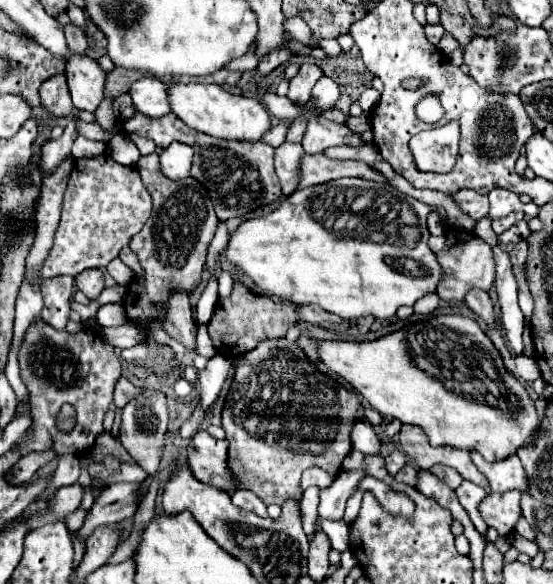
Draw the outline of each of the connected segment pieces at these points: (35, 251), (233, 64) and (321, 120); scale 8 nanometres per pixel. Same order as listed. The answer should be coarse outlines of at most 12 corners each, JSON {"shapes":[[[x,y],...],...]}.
{"shapes":[[[75,158],[43,176],[27,278],[37,278],[53,246],[63,190]],[[257,40],[248,53],[227,63],[229,71],[251,71],[257,68]],[[313,116],[303,138],[305,154],[339,144],[363,144],[359,134],[325,116]]]}

